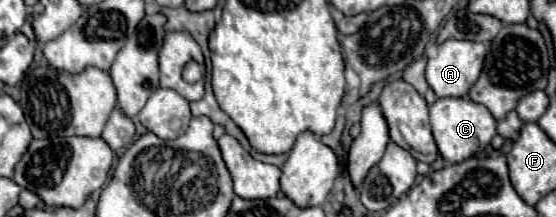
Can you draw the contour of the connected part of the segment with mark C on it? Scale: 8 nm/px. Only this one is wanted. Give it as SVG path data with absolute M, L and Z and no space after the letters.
M468 97L436 99L436 103L430 107L430 125L438 151L448 163L462 163L464 159L470 159L474 153L482 151L496 135L496 119L492 113Z

